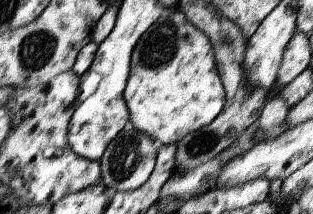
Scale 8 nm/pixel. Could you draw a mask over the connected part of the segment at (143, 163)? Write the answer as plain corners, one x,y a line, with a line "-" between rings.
129,121
119,131
119,135
111,140
107,149
99,160
101,169
101,181
109,188
116,191
133,191
141,187
153,173
157,159
158,143
147,134
136,130

